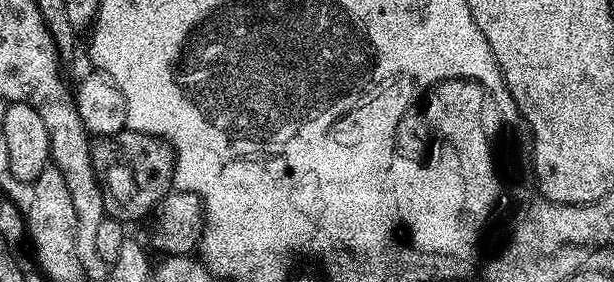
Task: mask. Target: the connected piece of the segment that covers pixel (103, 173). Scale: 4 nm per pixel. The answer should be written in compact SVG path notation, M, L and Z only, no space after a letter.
M124 130L112 136L98 137L91 146L91 161L95 167L95 177L103 185L103 205L107 208L107 216L112 220L130 222L141 219L151 207L154 209L162 203L175 183L175 152L171 145L158 136L144 132Z

